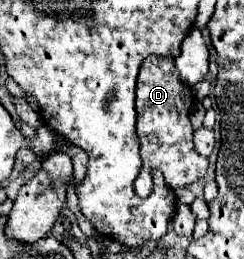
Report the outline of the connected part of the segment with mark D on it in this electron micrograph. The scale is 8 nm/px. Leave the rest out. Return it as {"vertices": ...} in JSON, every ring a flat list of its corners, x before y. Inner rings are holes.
{"vertices":[[149,56,137,78,137,134,141,140,143,170,135,180,135,192,147,196,151,192,151,170,159,168,169,188,181,188,197,182,207,172,207,158,193,148,193,128,189,114,193,108,191,88,179,80,175,60,165,56]]}

